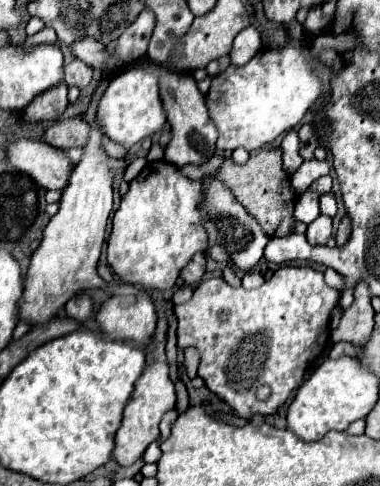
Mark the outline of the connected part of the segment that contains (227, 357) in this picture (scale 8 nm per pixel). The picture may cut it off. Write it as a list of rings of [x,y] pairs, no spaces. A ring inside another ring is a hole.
[[[279,267],[257,289],[235,289],[227,285],[223,277],[213,277],[199,283],[187,303],[175,305],[177,347],[195,347],[199,351],[199,377],[213,393],[217,393],[225,403],[229,403],[239,417],[251,417],[255,413],[273,415],[289,399],[291,391],[295,391],[303,383],[303,375],[309,367],[309,361],[317,357],[319,347],[323,347],[323,341],[327,341],[329,315],[331,309],[339,303],[339,295],[341,293],[337,289],[331,289],[323,281],[323,273],[311,267]],[[261,385],[271,387],[271,397],[267,401],[259,401],[255,395]]]

